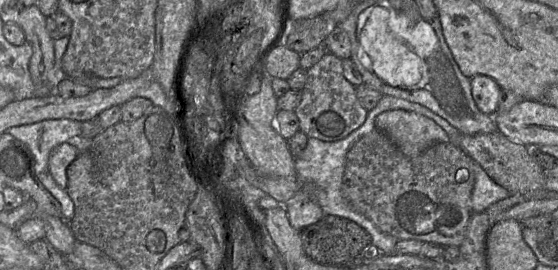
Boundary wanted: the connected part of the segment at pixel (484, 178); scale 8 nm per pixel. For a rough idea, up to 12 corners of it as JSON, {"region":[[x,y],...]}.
{"region":[[475,161],[472,214],[511,195]]}

